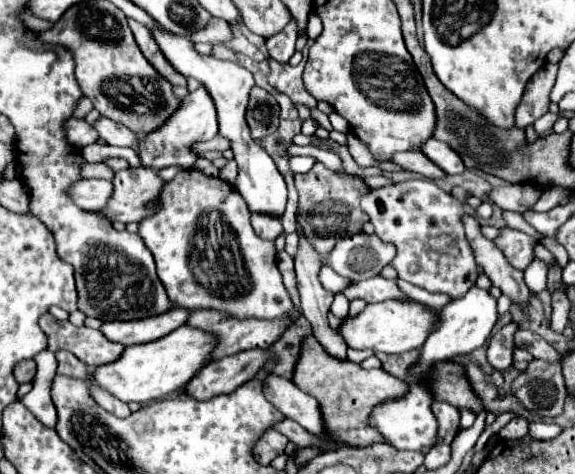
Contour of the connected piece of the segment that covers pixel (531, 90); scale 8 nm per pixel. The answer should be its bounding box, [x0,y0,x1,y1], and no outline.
[514,63,558,129]

